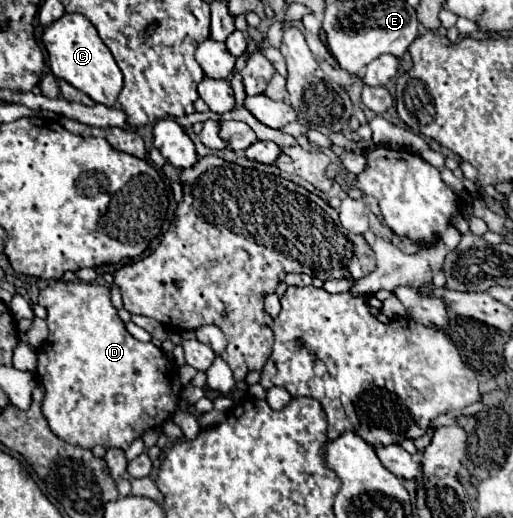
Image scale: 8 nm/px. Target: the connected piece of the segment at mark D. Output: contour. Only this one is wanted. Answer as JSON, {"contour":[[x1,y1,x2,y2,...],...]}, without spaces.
{"contour":[[58,279,40,291,38,303,48,311,46,323,50,335,36,351,36,375,44,387,42,413,56,437,82,449,92,449,94,445,102,445,106,449,128,449,128,445,142,437,146,429,160,429,166,421,172,419,180,401,182,385,178,381,176,391,168,369,170,363,162,349,158,349,154,343,142,343,126,331,118,311,110,301,108,285,92,285,82,281,68,283]]}

